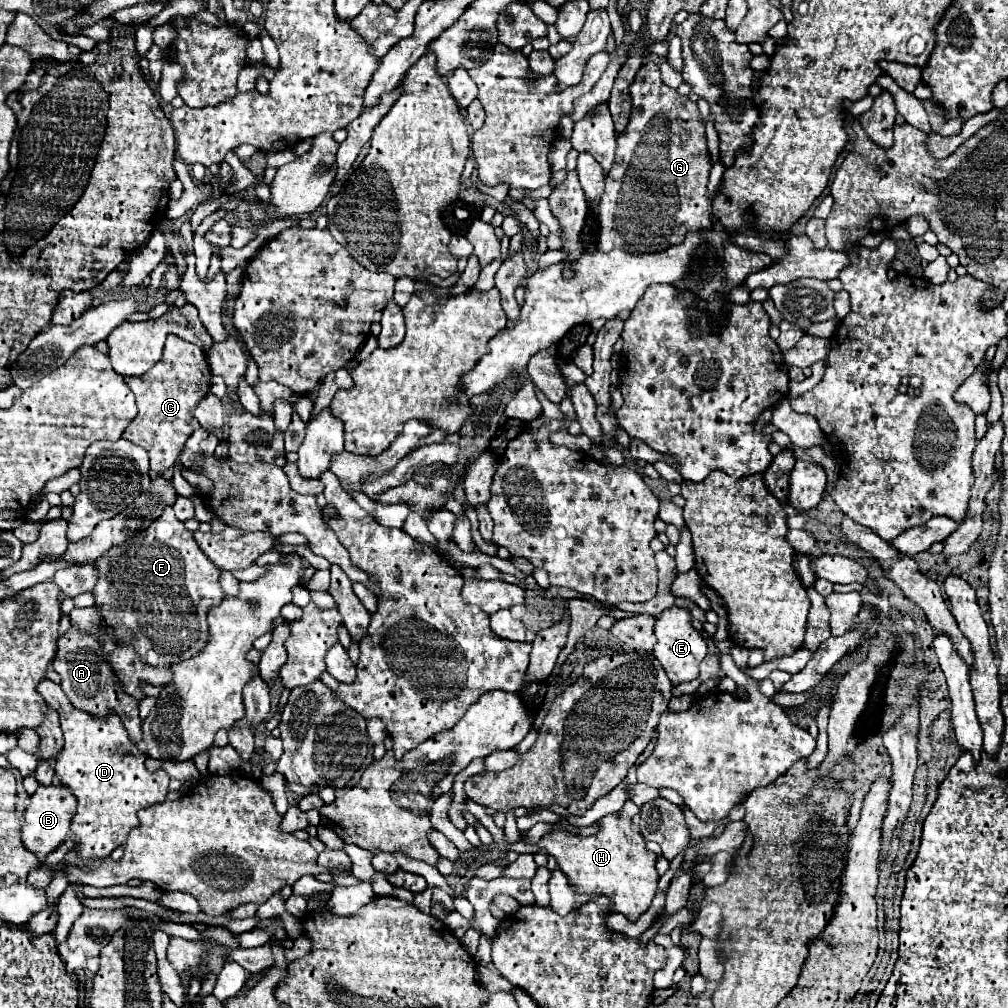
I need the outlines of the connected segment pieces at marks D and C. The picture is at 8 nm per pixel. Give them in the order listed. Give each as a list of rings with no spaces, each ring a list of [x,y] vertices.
[[[45,678],[39,682],[39,694],[61,716],[61,730],[65,746],[57,754],[55,776],[69,786],[77,798],[77,812],[71,822],[73,840],[79,844],[79,858],[105,858],[117,846],[123,846],[131,828],[139,826],[137,812],[155,802],[163,802],[167,796],[169,776],[165,770],[151,772],[145,766],[147,754],[141,754],[137,744],[131,742],[123,720],[109,712],[105,718],[93,716],[75,708],[61,686]]]
[[[167,334],[163,358],[147,374],[125,378],[127,386],[137,396],[139,414],[129,422],[123,438],[143,446],[149,452],[151,470],[165,472],[167,468],[171,468],[189,436],[197,428],[201,428],[193,416],[193,408],[205,398],[205,388],[209,390],[209,380],[211,370],[207,366],[205,352],[175,334]]]

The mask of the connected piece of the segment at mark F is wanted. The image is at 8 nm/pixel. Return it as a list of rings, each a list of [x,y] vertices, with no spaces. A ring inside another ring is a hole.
[[[167,506],[149,528],[141,530],[133,542],[111,548],[95,566],[99,566],[99,586],[93,590],[95,604],[101,604],[103,622],[111,628],[111,632],[95,632],[95,636],[105,642],[103,654],[107,654],[107,662],[111,662],[127,694],[141,700],[143,692],[139,682],[149,682],[153,686],[171,682],[169,666],[183,658],[191,658],[191,654],[197,654],[203,642],[207,642],[207,610],[223,600],[223,588],[219,586],[221,570],[199,550],[193,532],[175,518],[171,506]]]

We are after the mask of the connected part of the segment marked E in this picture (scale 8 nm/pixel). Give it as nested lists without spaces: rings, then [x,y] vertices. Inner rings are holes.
[[[667,608],[657,616],[657,624],[655,624],[655,636],[657,636],[657,644],[653,650],[653,656],[661,662],[663,670],[667,672],[671,684],[679,684],[679,682],[691,682],[699,676],[699,662],[707,656],[707,640],[693,628],[691,624],[691,612],[687,608]]]

